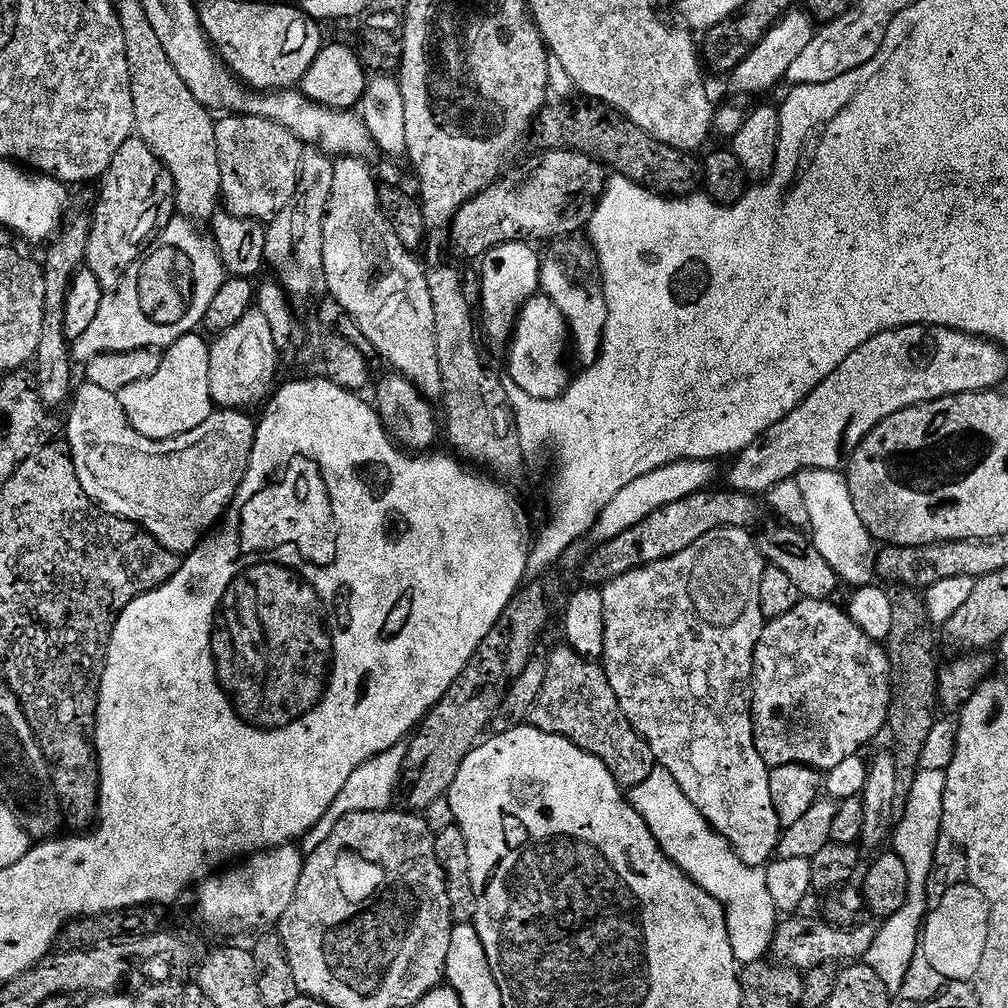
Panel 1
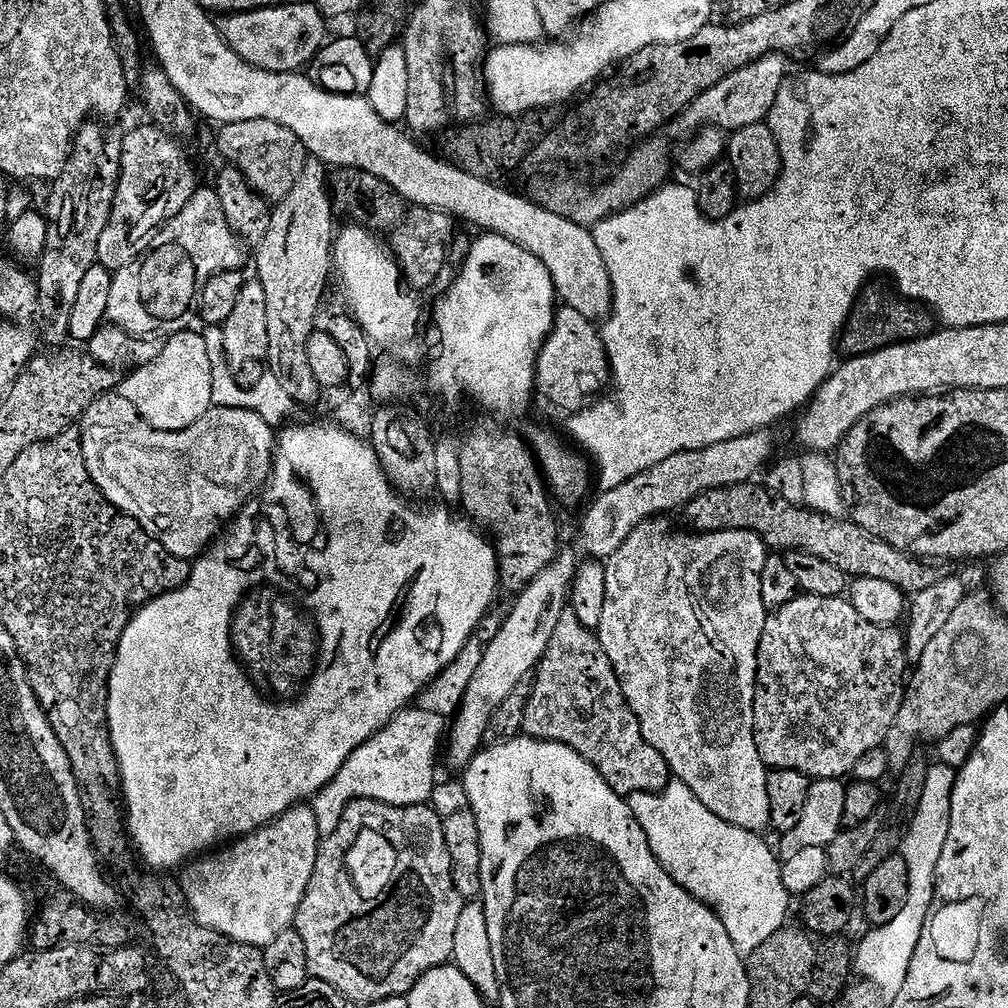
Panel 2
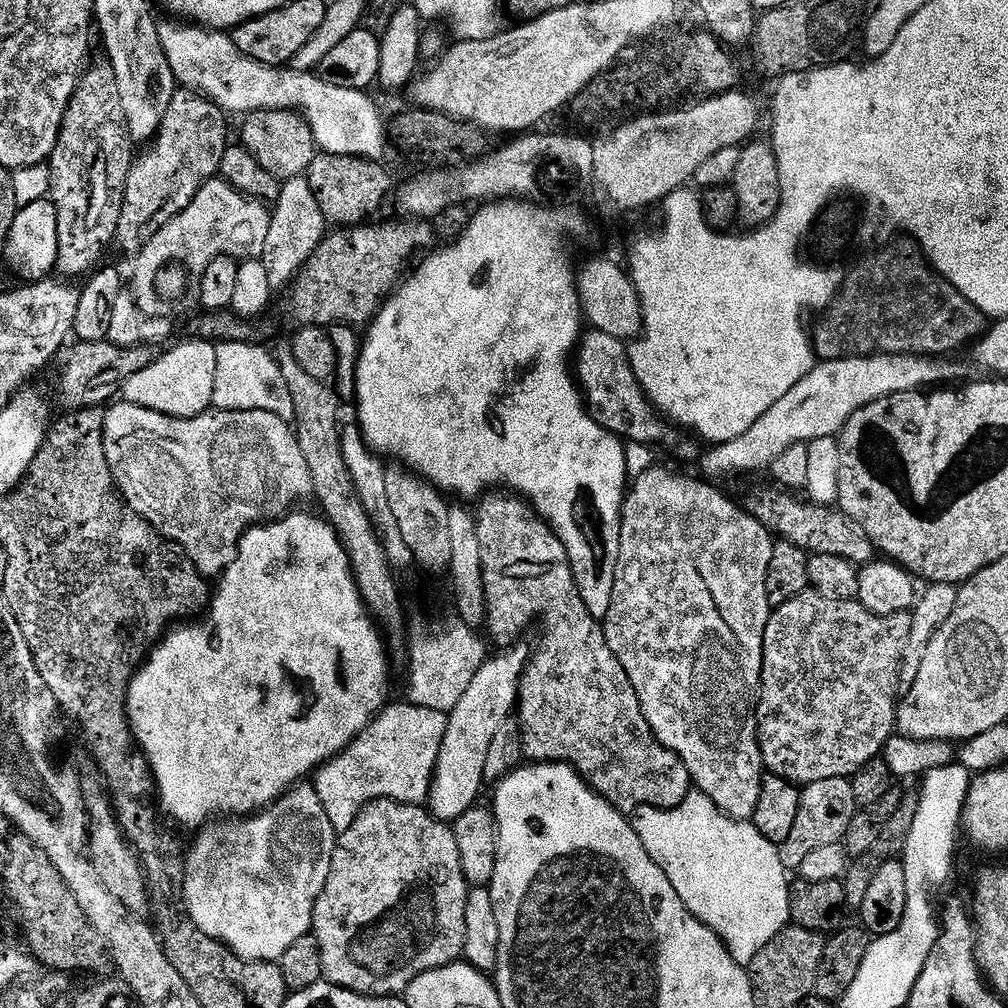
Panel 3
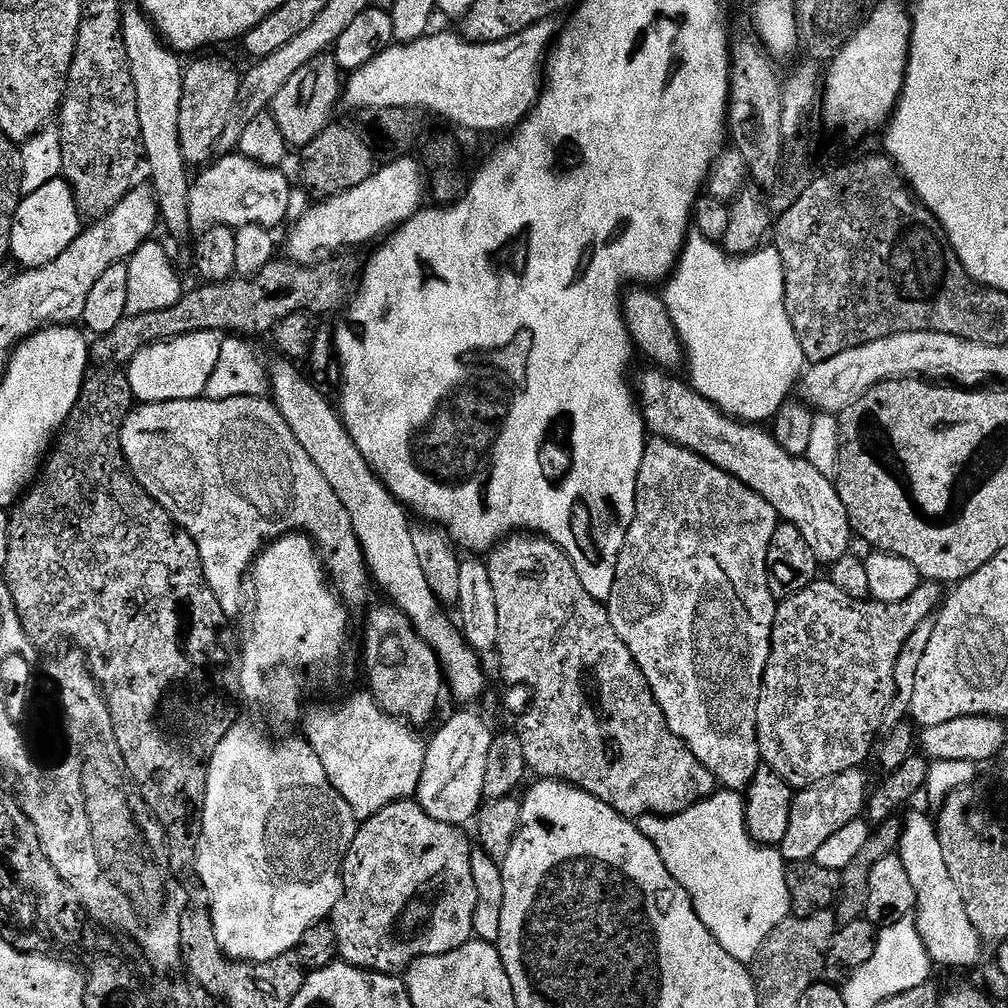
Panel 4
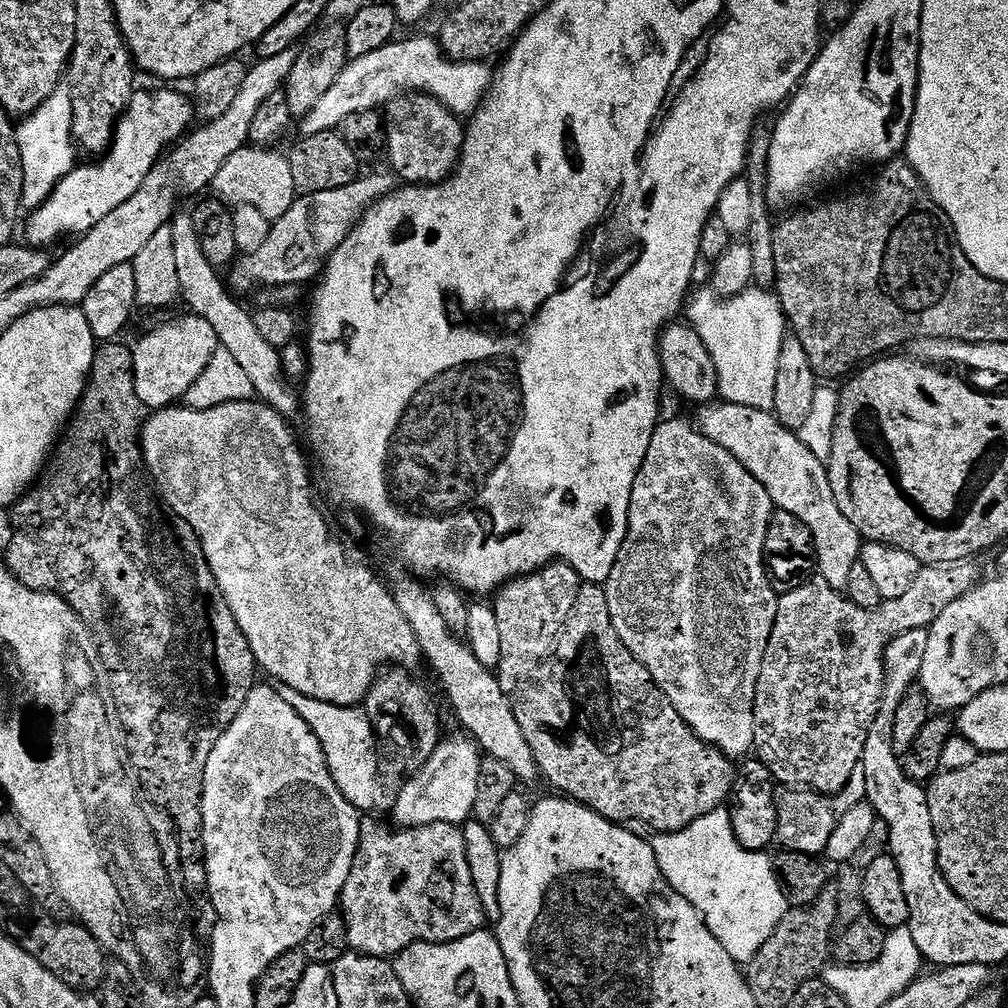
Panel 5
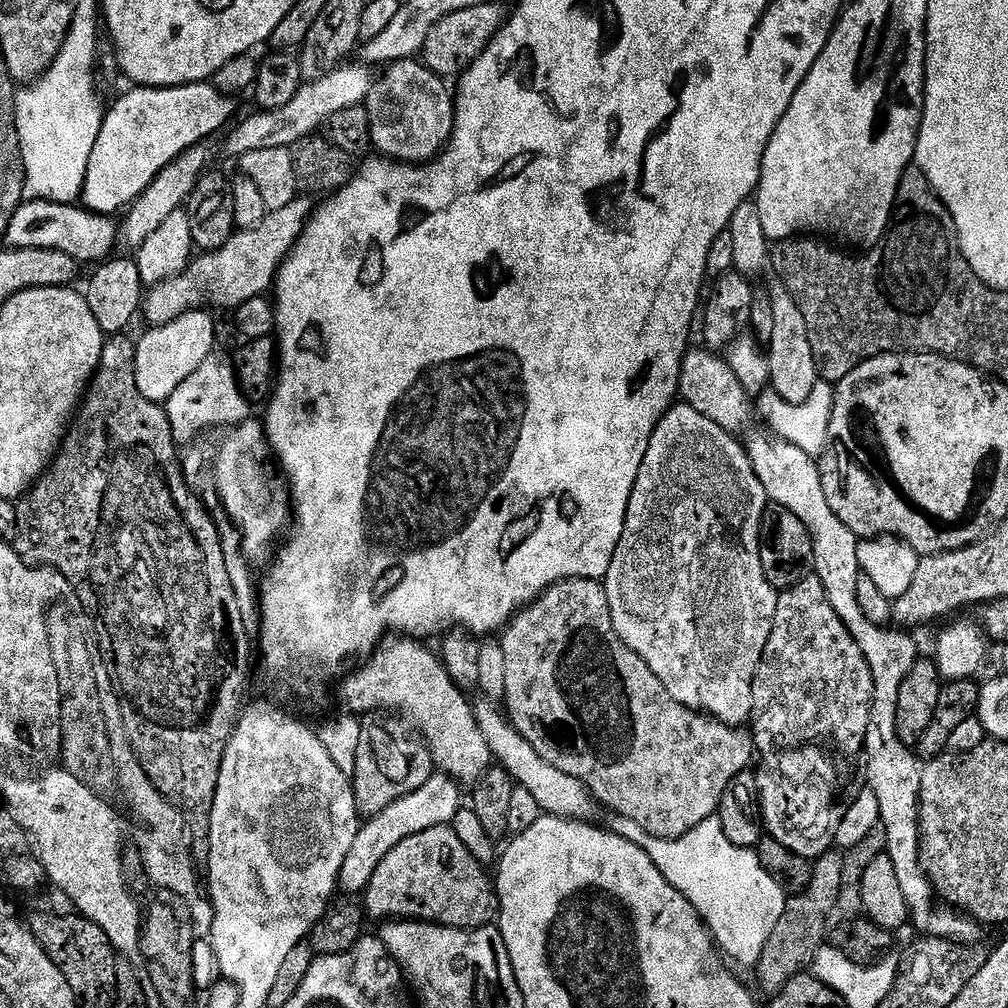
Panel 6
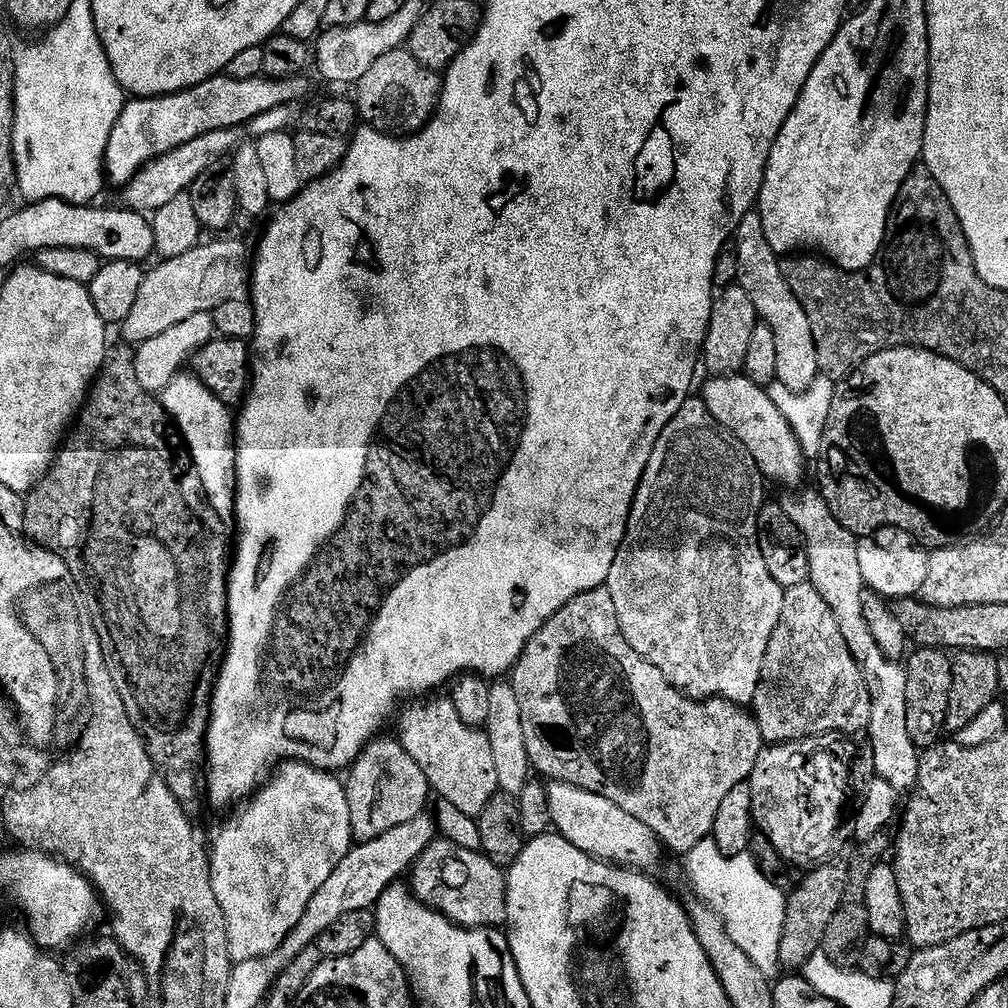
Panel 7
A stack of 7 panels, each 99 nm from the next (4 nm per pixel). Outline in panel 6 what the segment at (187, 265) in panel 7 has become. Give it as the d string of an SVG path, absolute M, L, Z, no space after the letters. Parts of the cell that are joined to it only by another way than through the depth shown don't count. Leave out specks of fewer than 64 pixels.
M297 198L286 206L271 209L258 227L233 232L226 246L216 252L197 255L181 276L149 287L142 305L142 316L149 320L149 325L155 326L174 322L174 318L183 312L199 309L207 296L212 296L214 303L235 310L242 306L242 302L265 295L275 285L280 265L292 253L297 238L304 233L304 227L312 219L313 211L314 204Z

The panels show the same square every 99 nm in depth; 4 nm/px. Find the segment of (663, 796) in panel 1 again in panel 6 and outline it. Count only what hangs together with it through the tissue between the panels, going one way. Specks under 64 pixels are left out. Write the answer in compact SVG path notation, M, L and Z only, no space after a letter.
M616 816L613 821L613 824L610 824L611 831L634 842L642 850L646 850L646 854L650 854L654 866L658 866L660 873L692 903L701 920L708 922L713 916L721 924L720 929L715 929L714 939L725 953L728 951L734 959L741 960L748 966L755 966L760 961L766 941L775 931L776 923L780 921L782 899L780 900L778 886L780 884L774 879L773 873L768 872L761 864L760 857L753 849L734 846L730 842L730 838L726 838L720 821L716 818L702 822L694 830L690 830L677 840L663 840L652 836L646 830L642 830L642 826L638 826L638 822L628 820L625 816Z

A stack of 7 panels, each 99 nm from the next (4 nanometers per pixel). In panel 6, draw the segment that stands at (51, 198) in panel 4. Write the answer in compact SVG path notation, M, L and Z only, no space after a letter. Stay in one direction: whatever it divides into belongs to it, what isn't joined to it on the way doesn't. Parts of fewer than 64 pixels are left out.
M212 82L199 84L183 84L177 88L142 88L139 86L131 89L125 96L116 100L116 105L107 109L102 130L98 134L98 142L94 142L94 150L90 154L90 166L86 170L86 182L82 193L82 204L85 204L92 212L84 208L76 208L75 203L59 204L53 200L25 199L18 206L14 218L10 218L6 244L8 248L41 248L42 250L62 250L62 254L70 254L81 262L107 259L113 255L118 244L118 224L108 215L111 212L123 213L125 209L152 185L154 178L168 164L173 164L177 158L175 151L168 149L168 136L196 136L192 138L208 138L219 128L224 127L228 119L236 112L236 104L231 95L220 91Z

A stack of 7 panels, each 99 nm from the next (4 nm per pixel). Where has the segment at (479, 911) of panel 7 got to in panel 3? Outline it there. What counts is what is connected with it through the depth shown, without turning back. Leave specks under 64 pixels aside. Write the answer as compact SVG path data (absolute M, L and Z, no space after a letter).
M375 800L356 813L352 825L339 833L338 839L336 849L331 849L328 877L312 915L312 932L320 947L327 983L361 994L384 994L389 991L384 979L403 960L410 959L419 944L464 944L470 886L462 872L456 833L445 821L437 820L419 804Z

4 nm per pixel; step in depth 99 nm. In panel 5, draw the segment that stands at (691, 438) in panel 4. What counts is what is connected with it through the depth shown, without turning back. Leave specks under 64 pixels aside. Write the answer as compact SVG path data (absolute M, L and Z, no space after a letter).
M714 402L701 407L699 412L698 431L742 462L744 469L766 486L766 494L770 494L773 505L779 511L794 514L794 518L810 530L821 579L832 589L845 591L852 566L859 561L862 537L834 501L825 461L814 458L799 435L785 428L771 411Z

